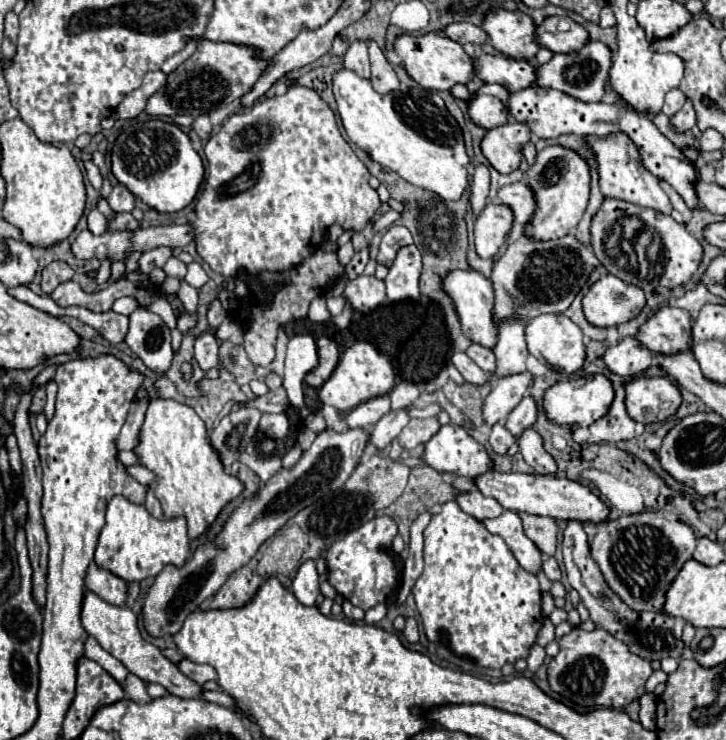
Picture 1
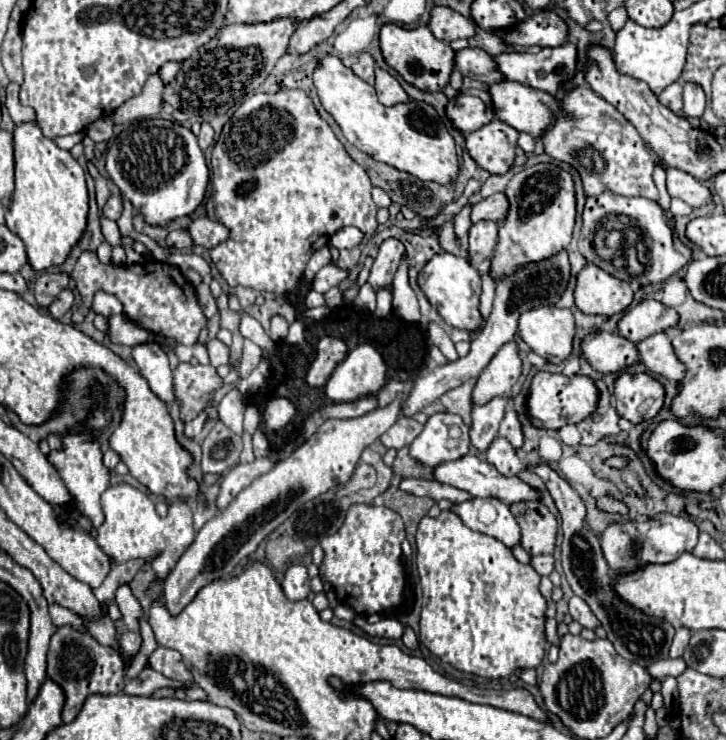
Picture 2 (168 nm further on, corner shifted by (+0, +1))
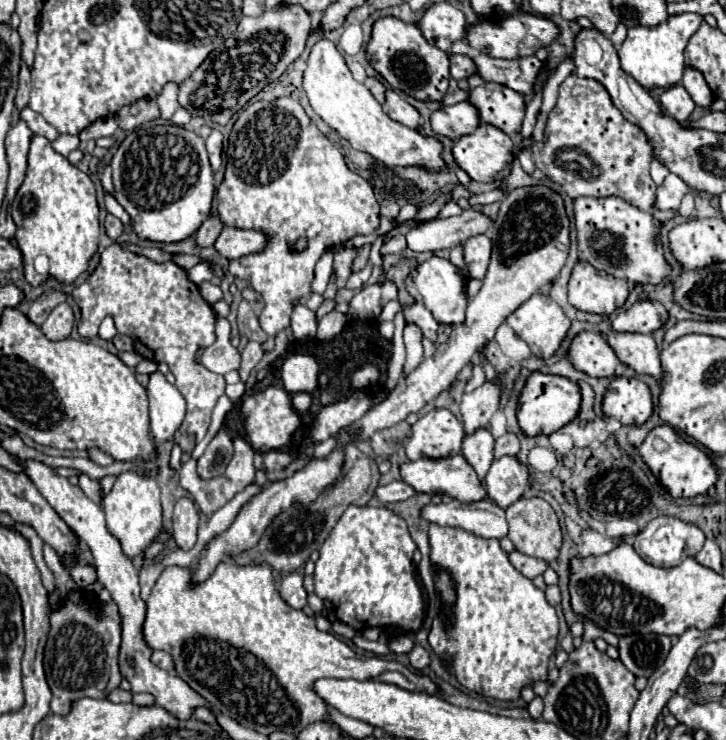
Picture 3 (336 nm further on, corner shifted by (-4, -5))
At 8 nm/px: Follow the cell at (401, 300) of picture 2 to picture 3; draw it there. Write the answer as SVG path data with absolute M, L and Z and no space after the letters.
M406 322L404 328L404 344L406 344L406 366L404 366L404 374L412 372L420 362L422 362L422 330L414 324L414 322Z

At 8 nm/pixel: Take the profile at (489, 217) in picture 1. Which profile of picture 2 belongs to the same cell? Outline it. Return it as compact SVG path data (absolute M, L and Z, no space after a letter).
M476 222L472 224L470 232L468 232L468 254L470 254L470 262L474 266L478 266L480 262L484 262L486 258L492 256L494 246L496 246L496 238L498 238L498 224L496 222Z

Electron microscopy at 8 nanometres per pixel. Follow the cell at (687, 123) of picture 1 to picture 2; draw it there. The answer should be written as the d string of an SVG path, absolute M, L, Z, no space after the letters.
M686 82L684 84L684 108L682 108L682 112L686 116L700 118L704 114L704 106L706 106L706 98L704 98L702 86L696 86L696 82Z

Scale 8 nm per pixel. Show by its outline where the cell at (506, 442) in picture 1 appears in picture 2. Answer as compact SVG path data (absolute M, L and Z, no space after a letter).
M496 438L490 444L486 450L486 462L492 464L502 476L518 476L518 472L526 468L506 438Z

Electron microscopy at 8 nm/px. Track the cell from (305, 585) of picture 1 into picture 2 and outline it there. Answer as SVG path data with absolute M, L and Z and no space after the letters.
M292 564L284 574L282 590L288 600L304 600L310 594L310 578L306 566Z

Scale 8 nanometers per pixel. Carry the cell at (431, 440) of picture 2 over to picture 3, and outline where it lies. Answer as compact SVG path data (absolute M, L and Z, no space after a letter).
M436 408L412 426L412 436L404 440L408 460L446 458L460 454L464 426L446 408Z

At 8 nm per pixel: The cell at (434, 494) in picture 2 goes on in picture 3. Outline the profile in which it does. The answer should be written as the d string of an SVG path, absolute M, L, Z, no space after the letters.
M398 480L398 482L390 482L388 486L378 486L378 488L376 488L376 498L378 498L382 504L408 500L408 498L412 498L414 494L416 494L414 488L408 486L406 482L402 482L402 480Z

